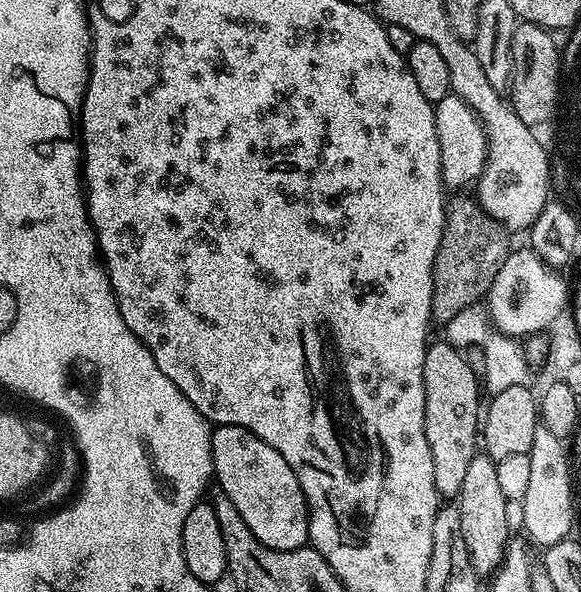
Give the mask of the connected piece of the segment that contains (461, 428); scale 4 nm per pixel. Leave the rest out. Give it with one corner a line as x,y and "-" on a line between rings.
443,338
434,344
427,343
424,354
424,434
432,450
432,474
436,474
436,490
439,497
457,497
464,473
467,472
472,458
480,448
480,404
478,408
478,388
480,392
480,376
465,360
459,349
449,345

